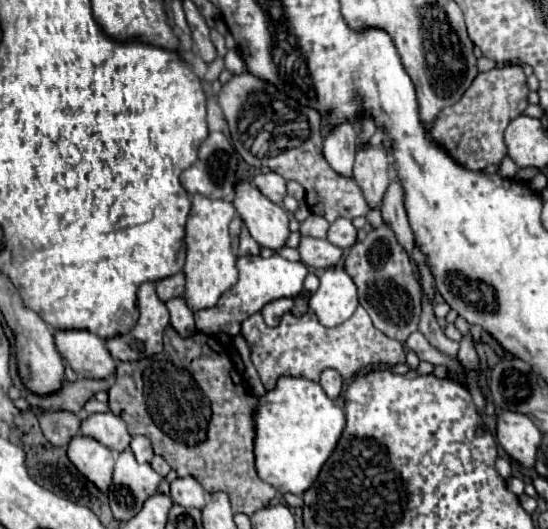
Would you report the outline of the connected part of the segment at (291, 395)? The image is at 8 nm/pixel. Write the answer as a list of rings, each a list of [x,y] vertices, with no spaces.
[[[281,377],[277,381],[277,387],[269,391],[263,399],[259,399],[259,407],[255,409],[255,459],[259,477],[281,493],[303,495],[317,479],[321,467],[333,453],[333,447],[337,447],[337,439],[341,439],[343,429],[345,413],[325,395],[319,383],[301,377]]]

